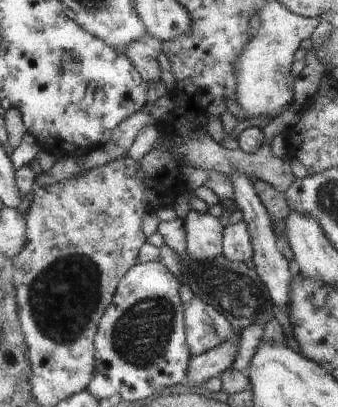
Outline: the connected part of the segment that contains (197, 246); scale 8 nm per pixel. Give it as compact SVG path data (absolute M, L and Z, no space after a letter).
M191 210L184 219L186 231L186 252L197 262L207 262L222 255L224 227L209 213Z

